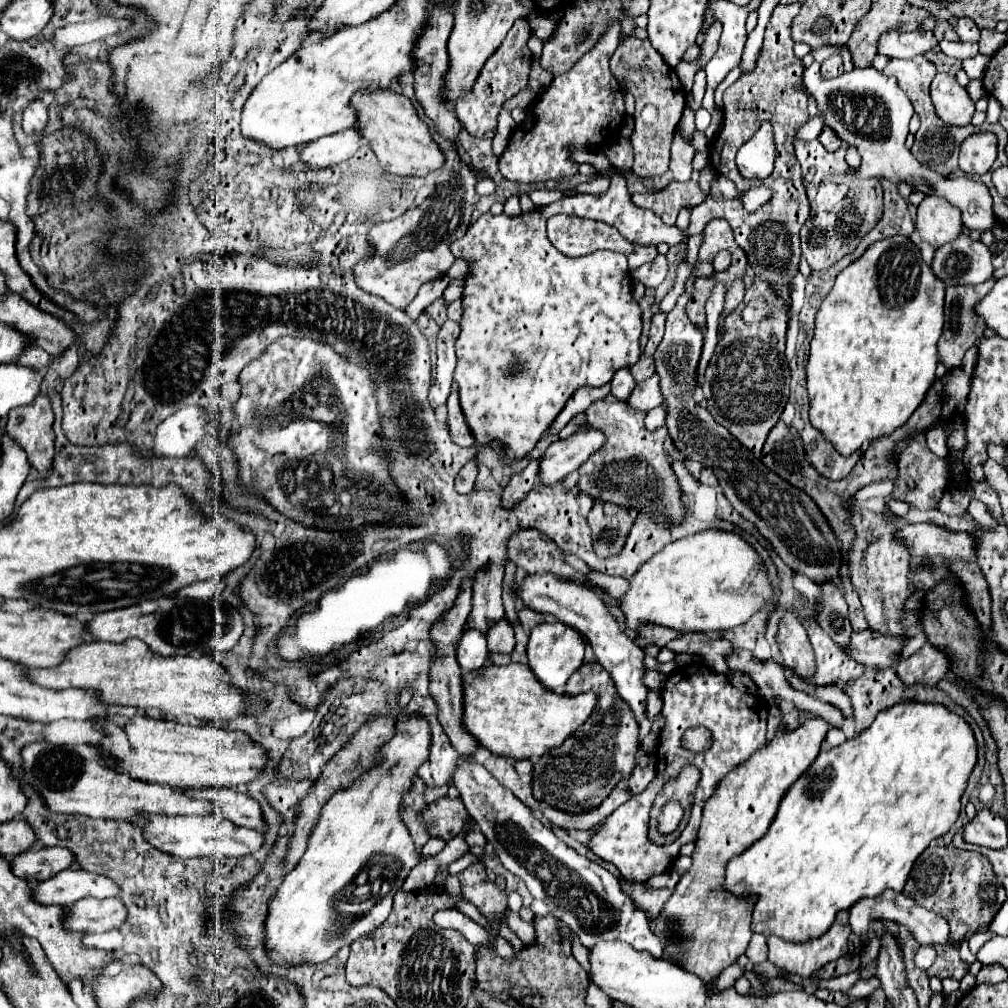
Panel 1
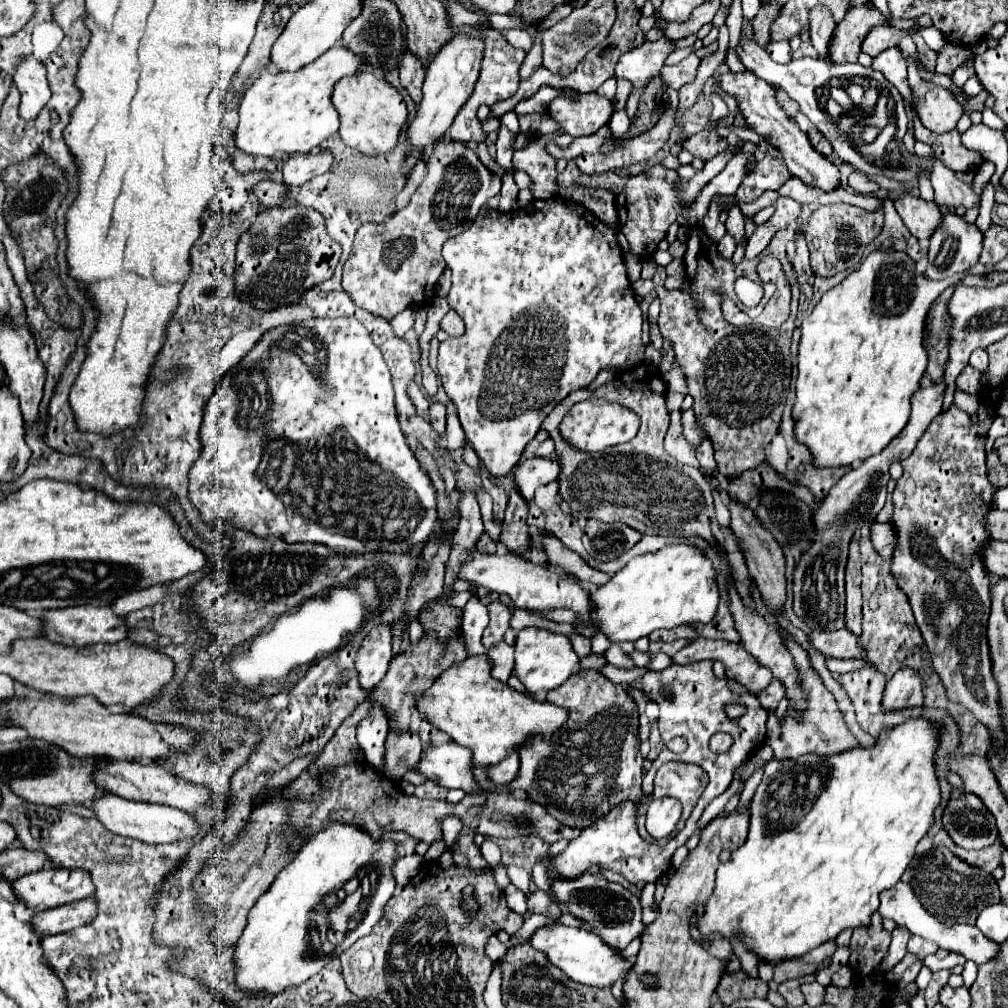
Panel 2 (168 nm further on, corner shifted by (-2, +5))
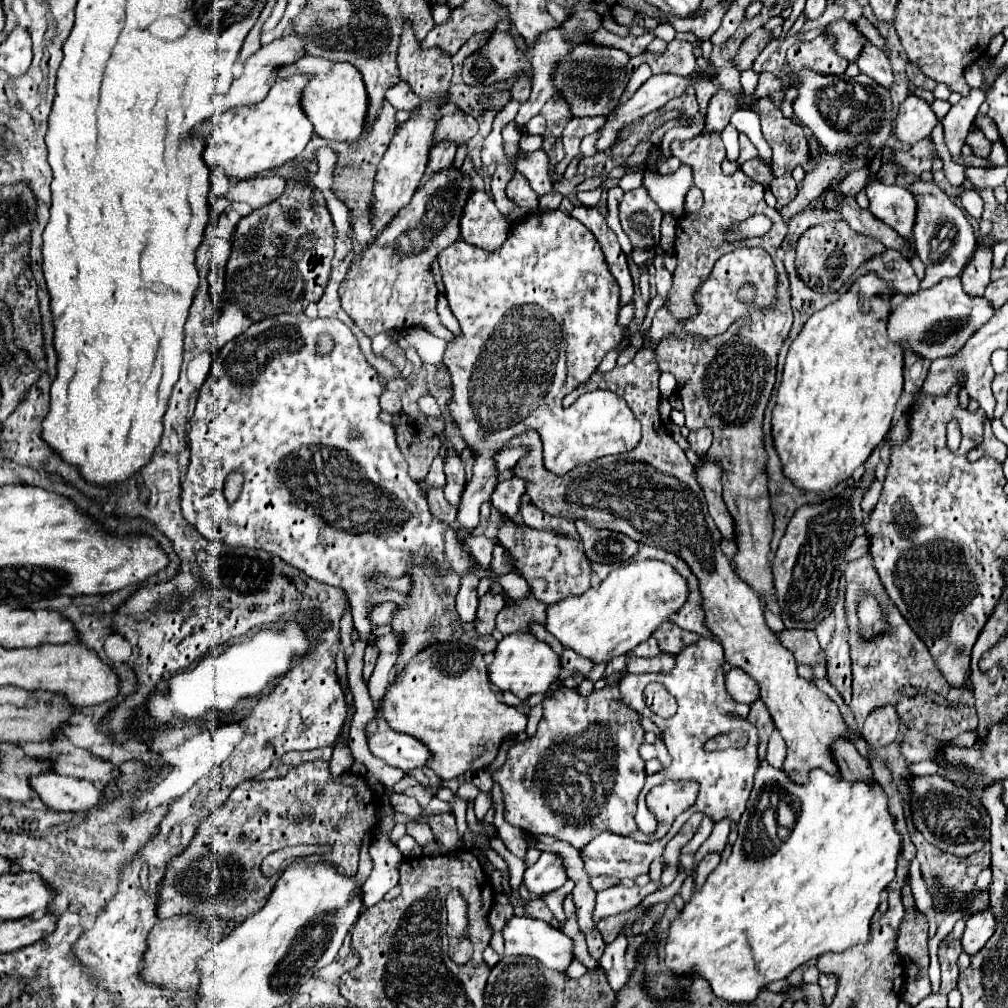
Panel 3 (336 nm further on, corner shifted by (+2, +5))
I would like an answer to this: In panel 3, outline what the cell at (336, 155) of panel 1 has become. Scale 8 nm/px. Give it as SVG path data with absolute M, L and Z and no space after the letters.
M254 176L252 180L240 180L238 184L230 186L224 198L230 202L246 202L252 208L262 208L278 198L284 184L286 180L282 176Z

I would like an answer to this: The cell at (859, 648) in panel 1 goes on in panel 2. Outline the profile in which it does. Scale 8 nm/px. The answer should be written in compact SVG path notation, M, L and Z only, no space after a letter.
M848 628L836 632L812 632L810 644L832 658L862 658L864 648L860 646L860 636L854 636Z

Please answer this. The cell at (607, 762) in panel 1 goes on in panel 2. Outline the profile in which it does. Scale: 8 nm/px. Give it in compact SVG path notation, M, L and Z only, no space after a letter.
M580 670L560 688L548 692L548 702L570 710L568 724L552 736L552 740L532 740L528 748L520 748L520 772L510 788L522 788L532 800L544 804L548 812L562 824L586 828L610 808L624 800L640 800L638 828L644 840L650 834L644 828L650 800L642 796L642 764L638 738L638 706L622 684L614 684L604 674Z

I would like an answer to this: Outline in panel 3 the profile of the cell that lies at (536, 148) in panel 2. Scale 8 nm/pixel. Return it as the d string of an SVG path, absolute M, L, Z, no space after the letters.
M516 172L514 178L508 182L506 186L506 196L516 204L516 206L522 206L522 208L538 208L538 198L534 194L534 190L530 188L528 180Z

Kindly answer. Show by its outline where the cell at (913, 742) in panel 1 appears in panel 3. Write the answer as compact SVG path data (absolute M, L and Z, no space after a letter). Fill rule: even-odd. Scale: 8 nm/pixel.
M762 760L728 860L708 874L700 890L692 888L690 900L670 924L664 946L666 970L678 978L704 978L712 994L728 1004L752 1004L764 986L788 978L808 960L870 940L870 920L878 908L880 892L896 874L900 848L900 834L894 830L886 794L876 782L836 780L818 768L810 772L806 786L796 786L782 770ZM770 796L782 798L794 812L794 826L778 826L776 838L772 838L772 828L764 824L760 808L762 804L770 808Z

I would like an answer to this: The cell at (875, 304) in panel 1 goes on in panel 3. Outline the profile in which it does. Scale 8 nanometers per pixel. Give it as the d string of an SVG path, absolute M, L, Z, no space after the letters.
M870 272L856 280L840 300L812 314L798 338L790 344L776 406L772 410L772 444L778 452L782 474L802 492L824 494L848 480L888 434L904 386L904 352L898 344L892 344L886 334L890 298L892 296L884 292L884 284Z

